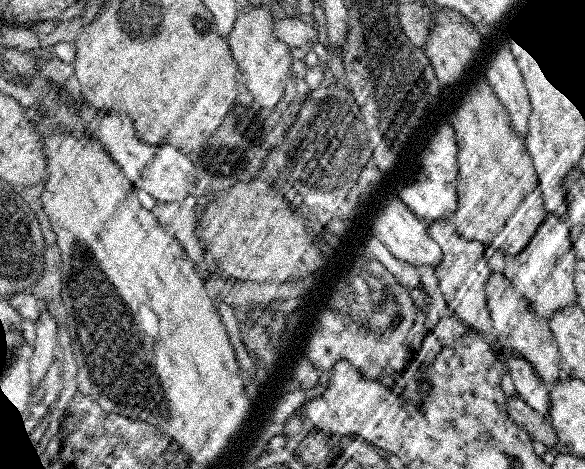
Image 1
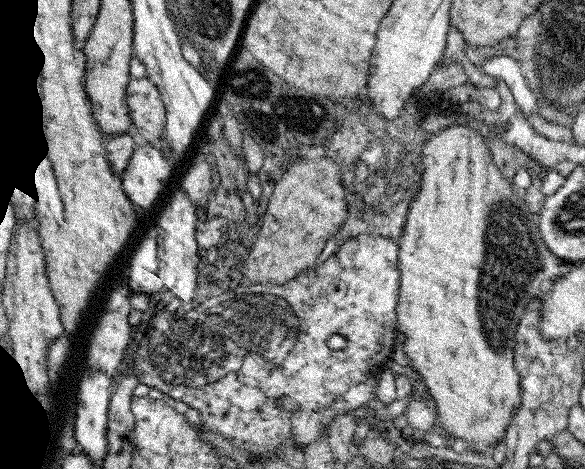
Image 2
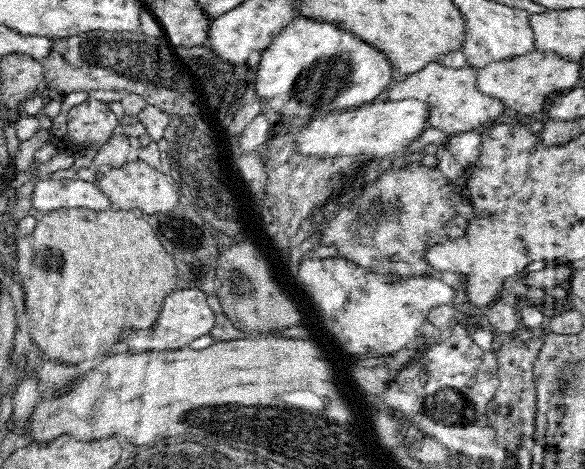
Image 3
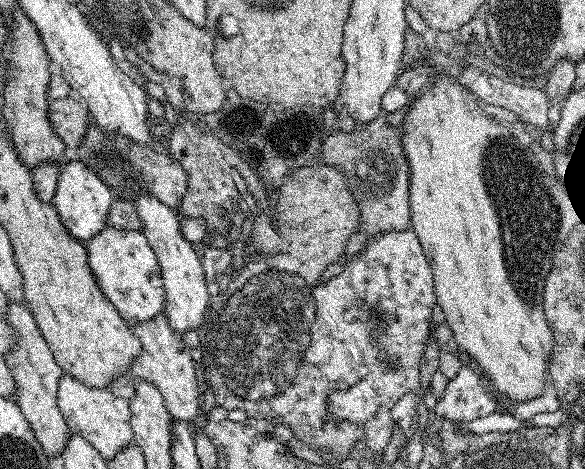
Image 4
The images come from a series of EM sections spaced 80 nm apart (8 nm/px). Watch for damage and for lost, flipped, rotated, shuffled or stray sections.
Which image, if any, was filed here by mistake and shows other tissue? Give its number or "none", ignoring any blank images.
none

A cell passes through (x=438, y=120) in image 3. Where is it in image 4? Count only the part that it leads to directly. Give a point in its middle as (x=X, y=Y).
(x=166, y=361)

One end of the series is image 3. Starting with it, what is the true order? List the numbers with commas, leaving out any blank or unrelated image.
3, 1, 4, 2

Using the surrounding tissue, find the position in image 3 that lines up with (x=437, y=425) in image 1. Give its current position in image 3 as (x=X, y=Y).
(x=529, y=215)

